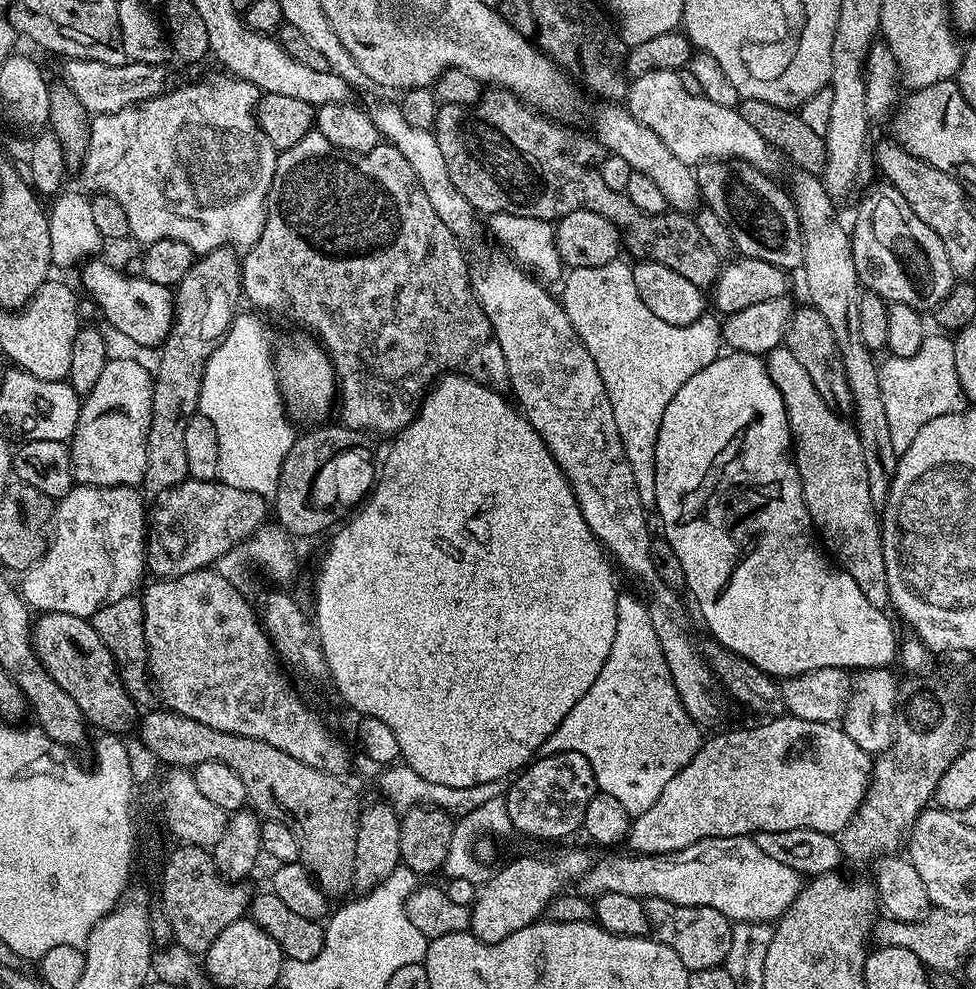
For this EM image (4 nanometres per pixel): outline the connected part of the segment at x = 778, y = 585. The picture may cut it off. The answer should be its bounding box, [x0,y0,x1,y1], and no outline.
[654,351,898,678]

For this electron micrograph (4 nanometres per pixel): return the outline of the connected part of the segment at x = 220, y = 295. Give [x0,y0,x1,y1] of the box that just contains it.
[142,247,242,494]

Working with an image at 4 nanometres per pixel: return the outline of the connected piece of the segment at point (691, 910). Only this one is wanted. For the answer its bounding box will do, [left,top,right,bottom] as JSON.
[645,898,733,971]

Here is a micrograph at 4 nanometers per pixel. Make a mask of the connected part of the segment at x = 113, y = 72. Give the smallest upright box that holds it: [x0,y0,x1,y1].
[63,59,167,114]

